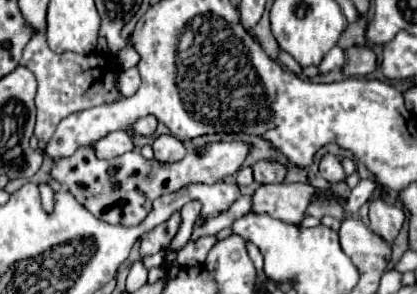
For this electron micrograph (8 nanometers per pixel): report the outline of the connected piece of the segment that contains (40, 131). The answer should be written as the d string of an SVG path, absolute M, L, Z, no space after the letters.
M37 31L33 39L25 45L25 53L21 57L21 65L25 65L33 75L37 77L39 89L35 97L37 105L37 125L35 125L35 137L39 141L49 141L55 133L61 119L75 111L91 109L97 105L109 105L121 99L121 93L117 89L117 77L119 69L115 63L105 55L77 55L71 51L65 53L53 53L47 47L45 31Z

